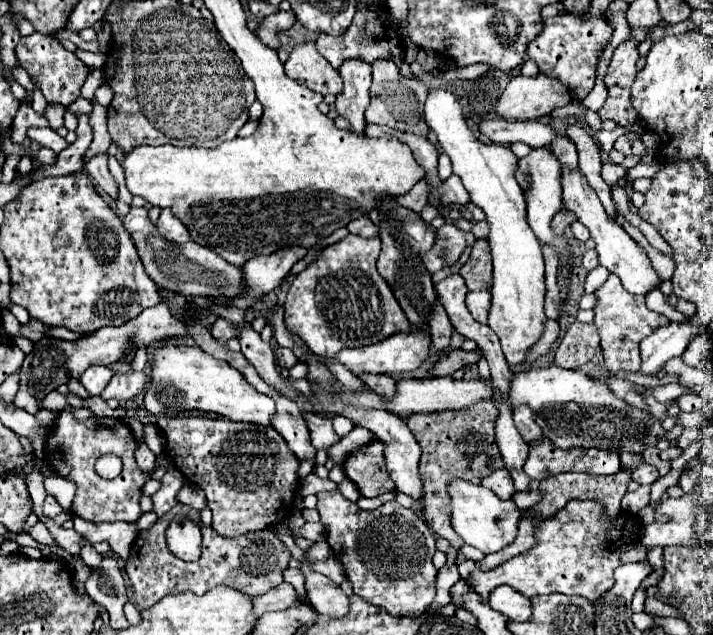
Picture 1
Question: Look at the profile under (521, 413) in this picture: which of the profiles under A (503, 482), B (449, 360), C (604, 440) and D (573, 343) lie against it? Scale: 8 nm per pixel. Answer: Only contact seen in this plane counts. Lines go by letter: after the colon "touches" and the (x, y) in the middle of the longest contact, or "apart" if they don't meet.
A: apart
B: apart
C: touches (533, 416)
D: apart

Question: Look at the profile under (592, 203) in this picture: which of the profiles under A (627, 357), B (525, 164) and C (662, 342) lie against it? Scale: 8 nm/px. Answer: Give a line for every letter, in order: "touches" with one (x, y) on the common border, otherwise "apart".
A: touches (624, 287)
B: touches (561, 187)
C: apart

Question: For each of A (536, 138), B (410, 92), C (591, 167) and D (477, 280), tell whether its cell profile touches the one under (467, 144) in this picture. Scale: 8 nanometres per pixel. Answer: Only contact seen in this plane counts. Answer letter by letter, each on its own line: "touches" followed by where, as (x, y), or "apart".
A: touches (501, 144)
B: touches (424, 107)
C: apart
D: touches (492, 262)

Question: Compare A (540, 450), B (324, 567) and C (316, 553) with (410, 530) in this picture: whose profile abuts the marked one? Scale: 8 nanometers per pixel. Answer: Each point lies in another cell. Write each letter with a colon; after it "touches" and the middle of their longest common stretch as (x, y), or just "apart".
A: apart
B: touches (341, 565)
C: touches (329, 547)

